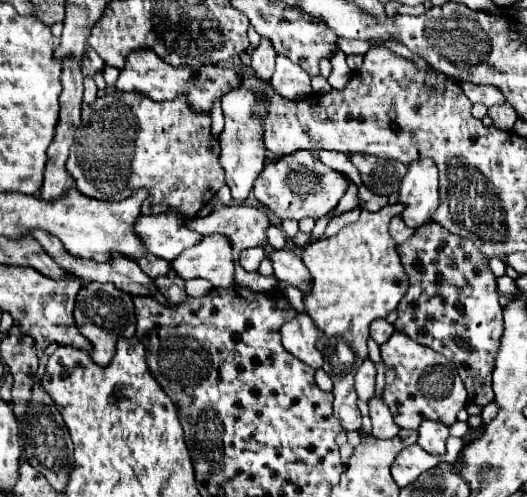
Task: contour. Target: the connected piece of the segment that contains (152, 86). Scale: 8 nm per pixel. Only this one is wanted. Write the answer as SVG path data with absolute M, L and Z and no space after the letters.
M139 48L137 52L129 52L129 60L125 60L125 66L121 68L121 74L117 78L117 90L125 92L141 92L153 100L173 100L181 94L185 94L191 100L193 110L209 112L215 98L221 98L227 94L235 84L239 82L239 76L235 70L221 68L221 66L201 66L201 70L191 70L189 66L171 66L165 64L153 50Z

